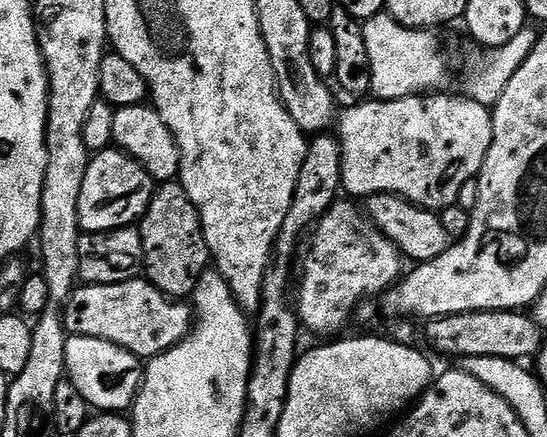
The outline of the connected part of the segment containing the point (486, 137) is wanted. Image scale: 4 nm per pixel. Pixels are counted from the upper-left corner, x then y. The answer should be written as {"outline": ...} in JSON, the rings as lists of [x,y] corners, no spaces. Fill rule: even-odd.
{"outline":[[[429,92],[393,102],[364,100],[359,103],[361,106],[342,111],[338,137],[342,152],[340,184],[343,193],[356,200],[367,199],[373,194],[396,194],[421,210],[437,212],[453,205],[458,192],[462,192],[462,184],[473,181],[486,160],[486,152],[492,143],[492,111],[472,98],[448,93]]]}

